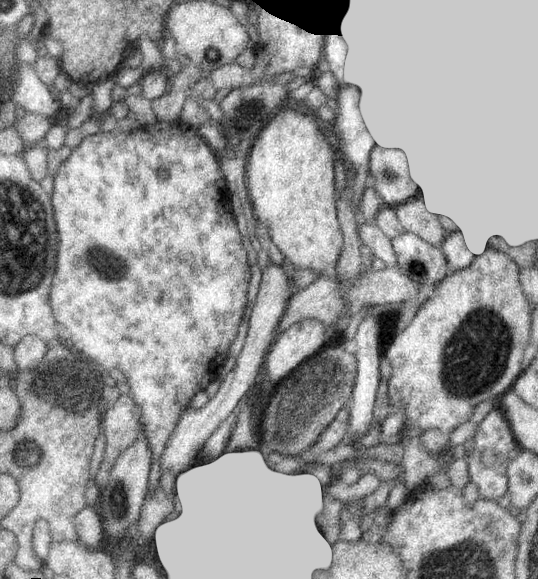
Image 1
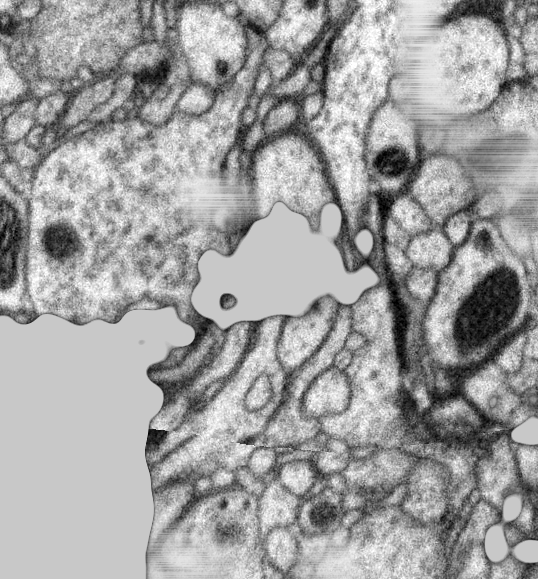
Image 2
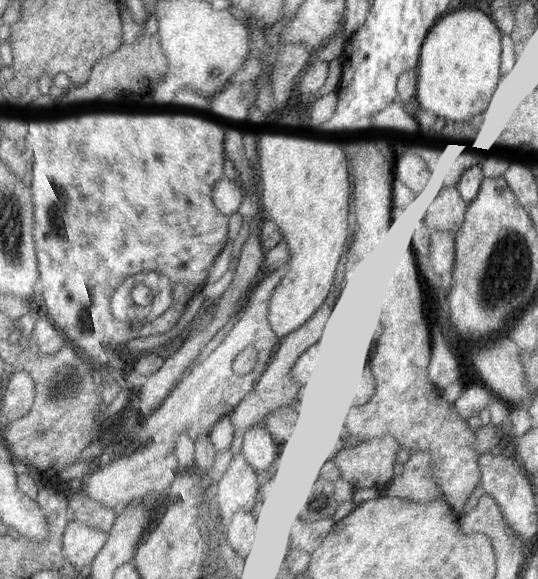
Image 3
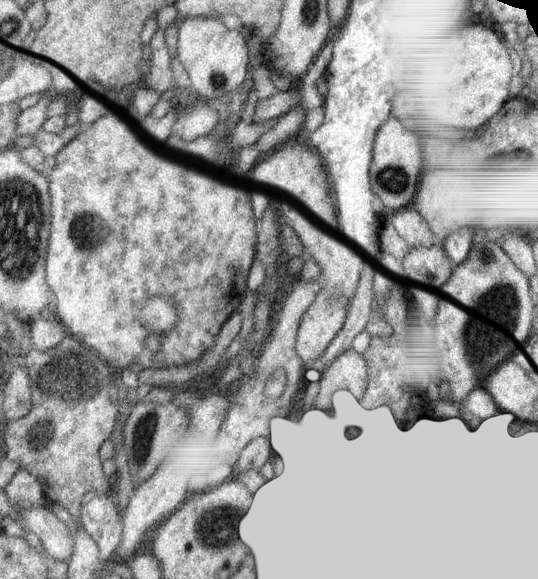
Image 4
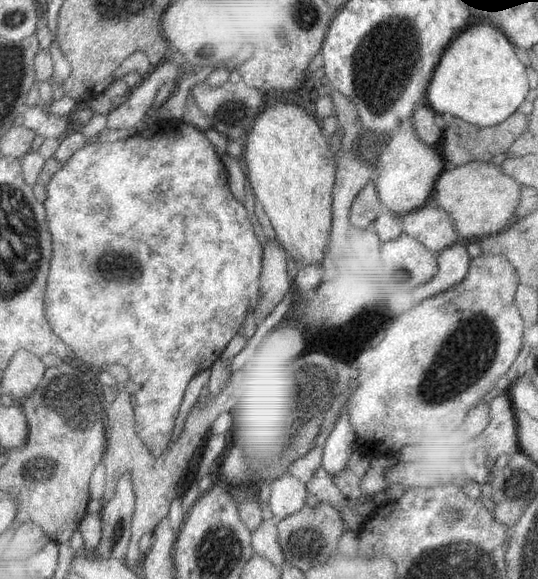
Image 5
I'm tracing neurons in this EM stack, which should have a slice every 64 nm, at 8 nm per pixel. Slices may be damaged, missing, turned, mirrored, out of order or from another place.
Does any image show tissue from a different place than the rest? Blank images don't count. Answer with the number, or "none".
none

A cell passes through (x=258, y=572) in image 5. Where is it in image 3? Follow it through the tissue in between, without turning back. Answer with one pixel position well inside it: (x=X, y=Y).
(x=244, y=532)

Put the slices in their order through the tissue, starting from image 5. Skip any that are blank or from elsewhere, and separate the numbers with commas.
5, 1, 4, 2, 3

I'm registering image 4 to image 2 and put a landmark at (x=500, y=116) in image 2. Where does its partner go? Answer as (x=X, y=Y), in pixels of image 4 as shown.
(x=503, y=130)

